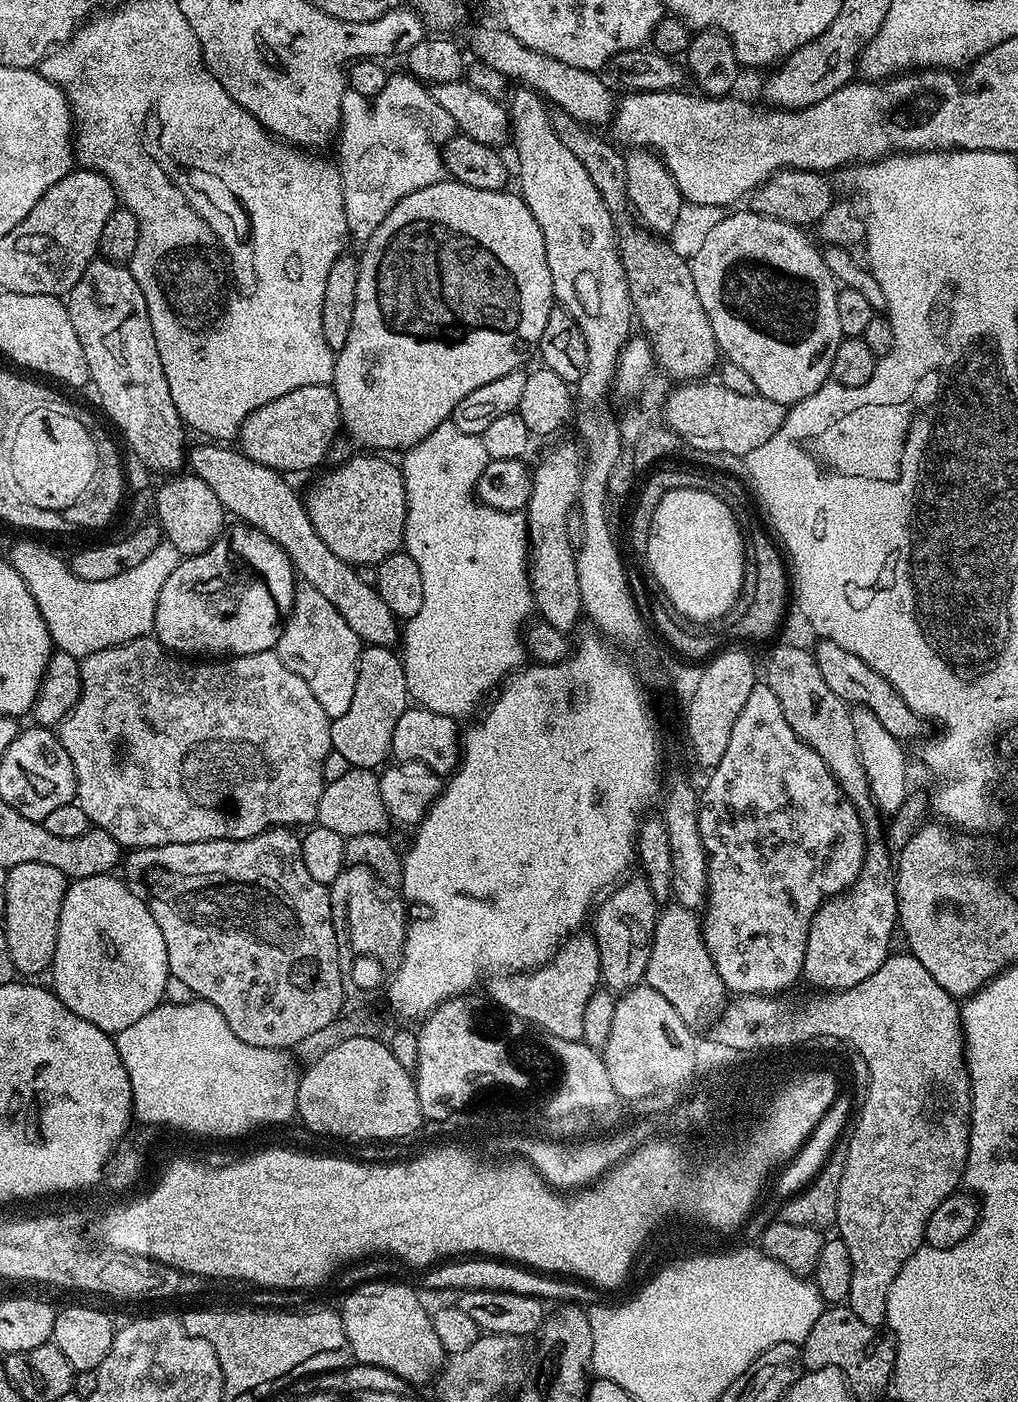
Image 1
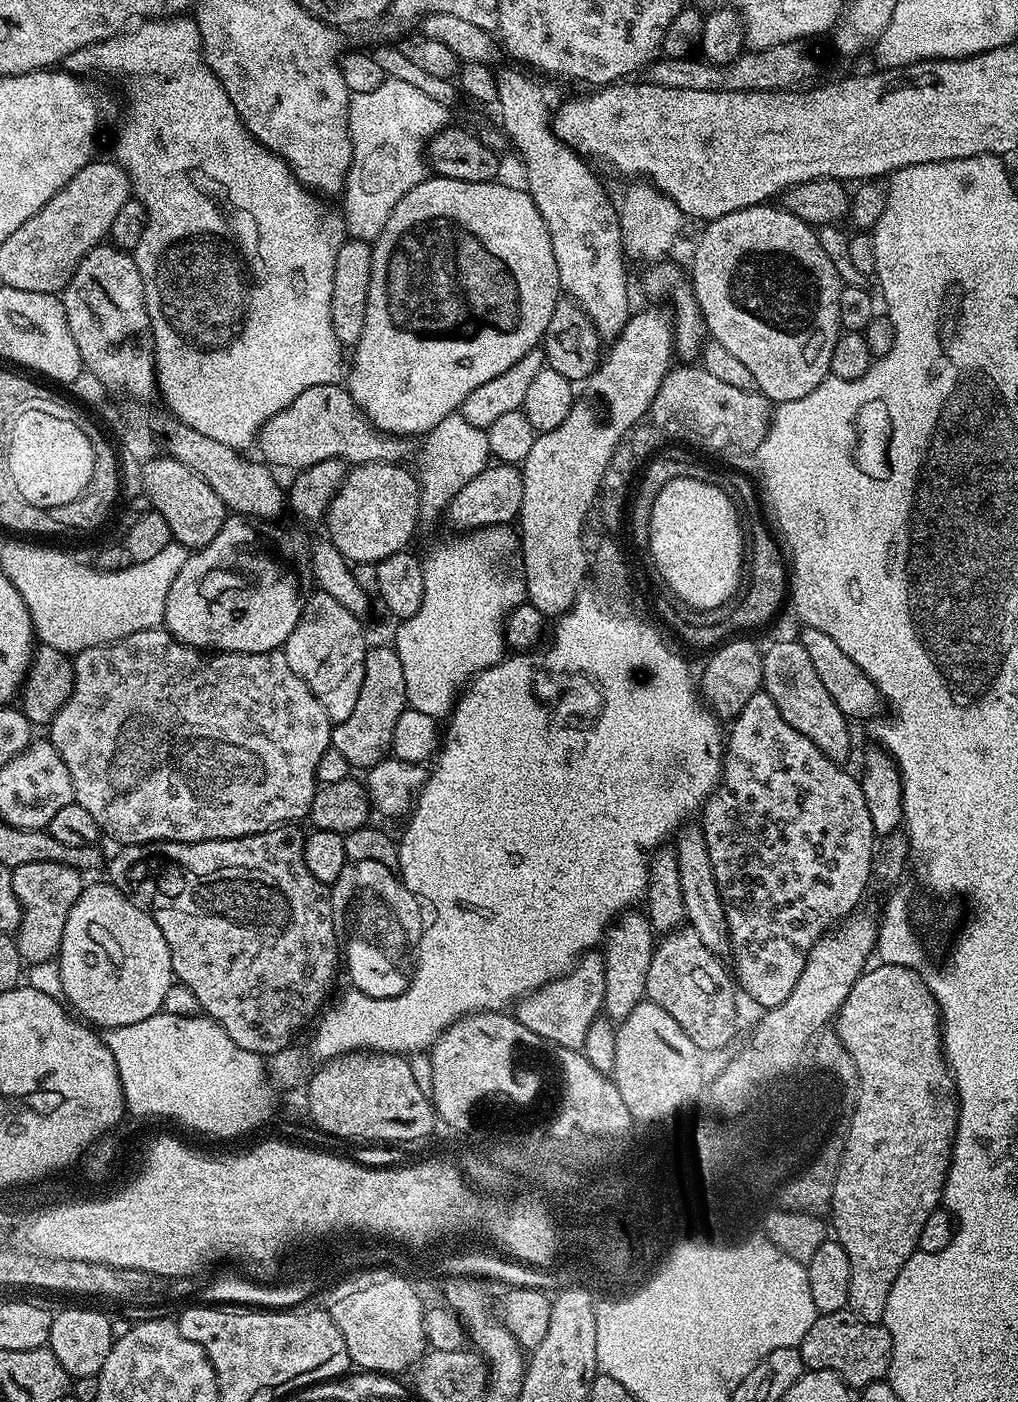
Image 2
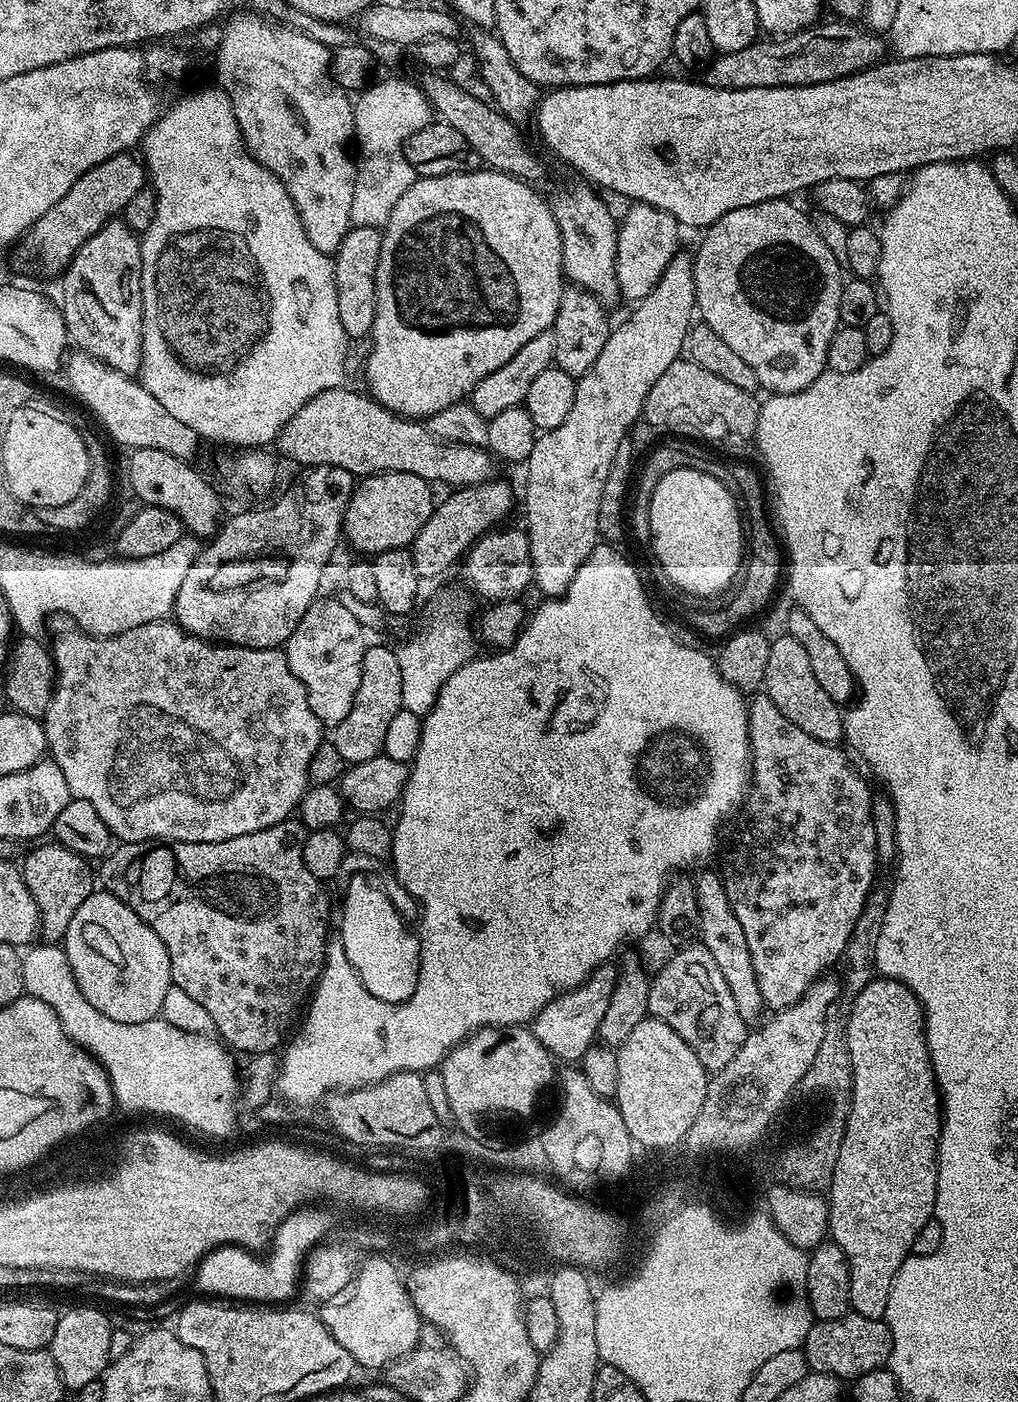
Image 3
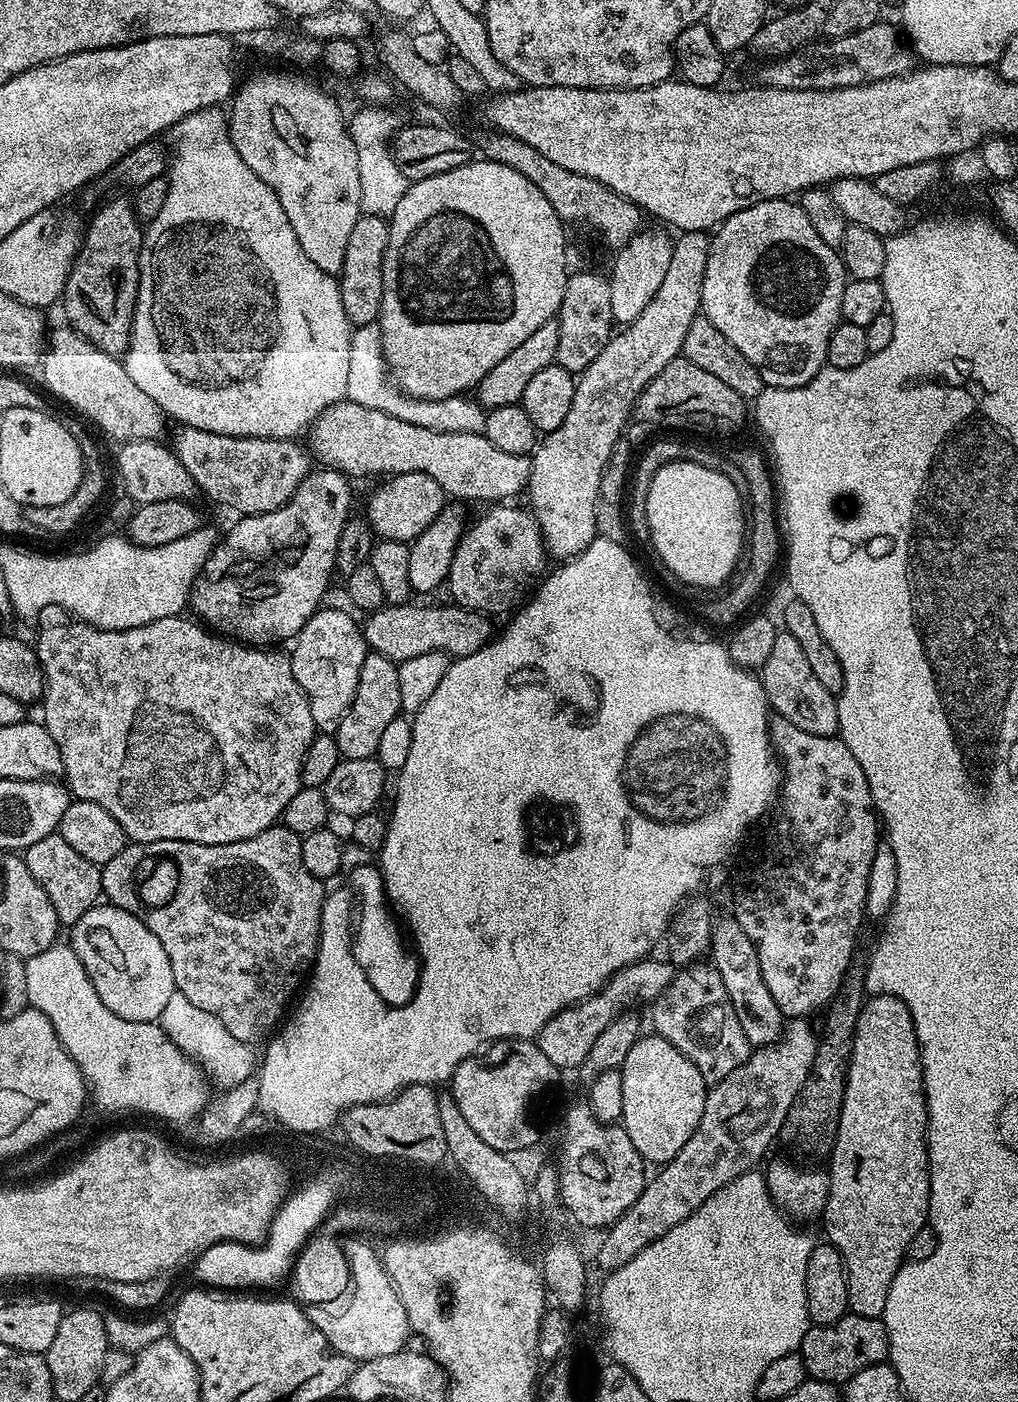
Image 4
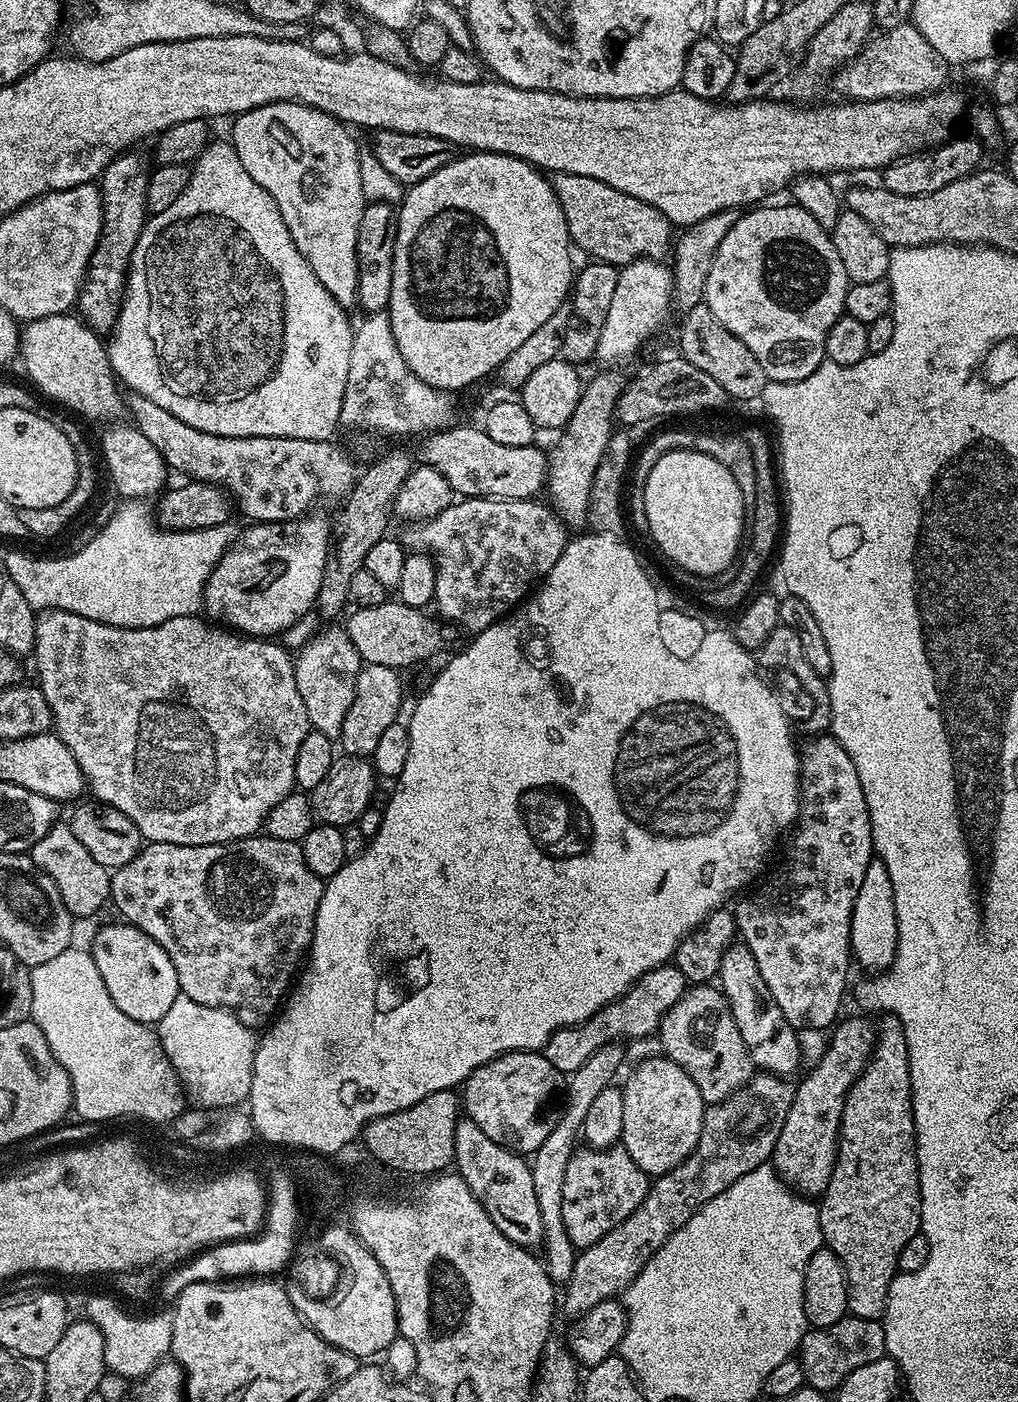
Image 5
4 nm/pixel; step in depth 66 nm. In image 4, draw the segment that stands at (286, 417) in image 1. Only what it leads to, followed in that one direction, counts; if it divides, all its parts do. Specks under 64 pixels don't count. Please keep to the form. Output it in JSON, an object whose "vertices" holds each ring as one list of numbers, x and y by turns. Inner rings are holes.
{"vertices":[[347,398,322,410,307,429,307,436,311,455,321,465,334,468,349,478,424,472,442,486,445,497,456,502,511,501,511,496,519,492,521,495,527,489,532,469,528,456,506,454,506,450,498,450,498,446,481,433,439,432,426,426,414,426,414,422,402,422,402,418,387,416,382,410,367,408]]}

